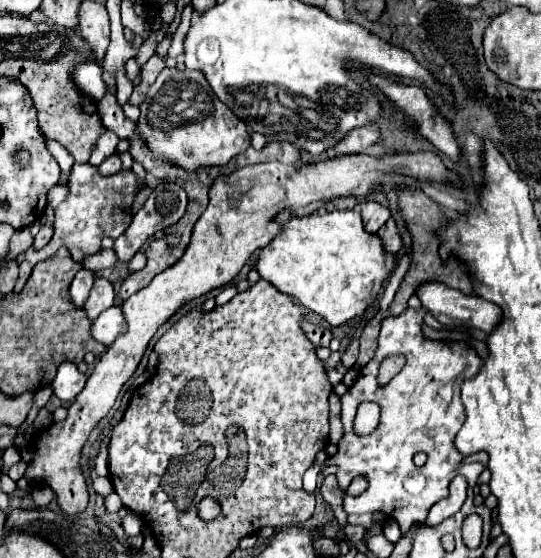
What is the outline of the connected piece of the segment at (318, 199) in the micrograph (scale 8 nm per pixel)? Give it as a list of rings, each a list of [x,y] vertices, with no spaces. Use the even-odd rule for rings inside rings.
[[[394,153],[386,157],[336,155],[326,161],[298,161],[290,167],[280,163],[258,163],[234,169],[230,175],[216,177],[212,189],[208,191],[210,203],[194,225],[192,241],[184,257],[172,267],[158,273],[148,287],[140,289],[124,301],[122,311],[128,323],[128,331],[120,335],[114,345],[110,345],[100,357],[86,381],[86,387],[68,407],[68,417],[64,421],[52,423],[48,429],[42,431],[42,435],[38,433],[34,441],[34,457],[24,477],[32,483],[50,487],[56,493],[56,501],[66,515],[82,513],[88,505],[88,485],[80,469],[82,447],[88,441],[92,429],[114,407],[122,385],[136,371],[144,349],[158,327],[182,303],[232,281],[242,269],[244,261],[280,233],[280,223],[276,221],[278,213],[290,211],[292,217],[308,217],[324,207],[328,201],[334,201],[338,197],[366,197],[372,189],[382,185],[382,175],[392,171],[400,175],[412,175],[414,179],[442,179],[456,183],[462,181],[460,175],[446,169],[436,153]]]

